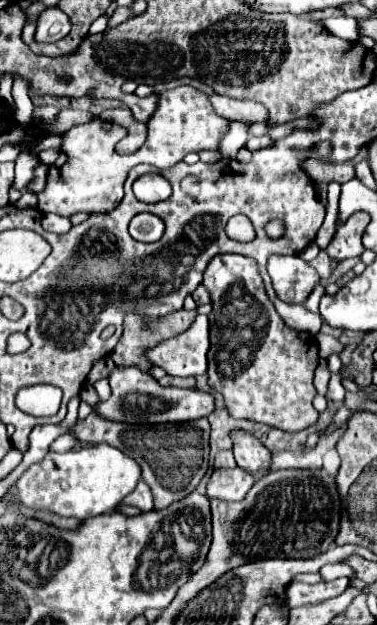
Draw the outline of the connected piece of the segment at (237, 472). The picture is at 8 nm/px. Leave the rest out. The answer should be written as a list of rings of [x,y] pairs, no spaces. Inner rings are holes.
[[[233,467],[233,469],[217,469],[217,471],[211,475],[209,483],[207,483],[207,495],[209,495],[209,497],[219,497],[219,499],[225,499],[225,501],[239,501],[239,499],[245,497],[245,493],[251,489],[253,483],[255,483],[255,477],[253,477],[251,473],[245,473],[241,467]],[[231,489],[241,491],[241,493],[239,493],[239,499],[231,499]]]

